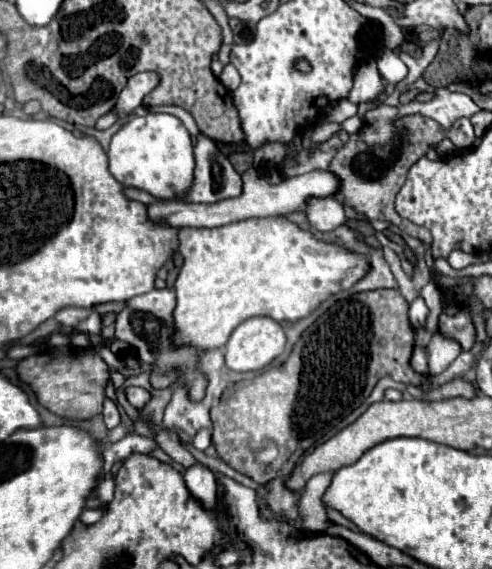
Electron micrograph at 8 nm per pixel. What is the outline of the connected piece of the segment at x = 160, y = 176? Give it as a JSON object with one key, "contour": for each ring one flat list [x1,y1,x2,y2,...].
{"contour":[[148,113,144,117,130,117,112,137,108,149,110,173,124,187,144,189,158,199,174,199,178,193,186,193,194,179,192,147,190,133,174,115]]}

